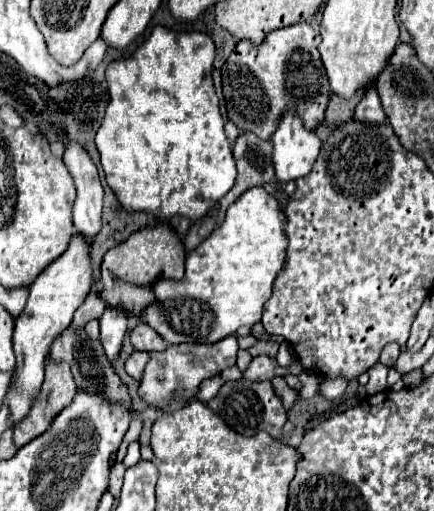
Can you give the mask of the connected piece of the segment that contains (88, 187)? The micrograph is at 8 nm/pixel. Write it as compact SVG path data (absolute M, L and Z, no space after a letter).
M71 142L63 156L69 174L73 176L77 198L73 206L73 224L77 234L85 240L93 240L101 230L101 208L103 208L103 186L95 164L89 154L75 142Z

